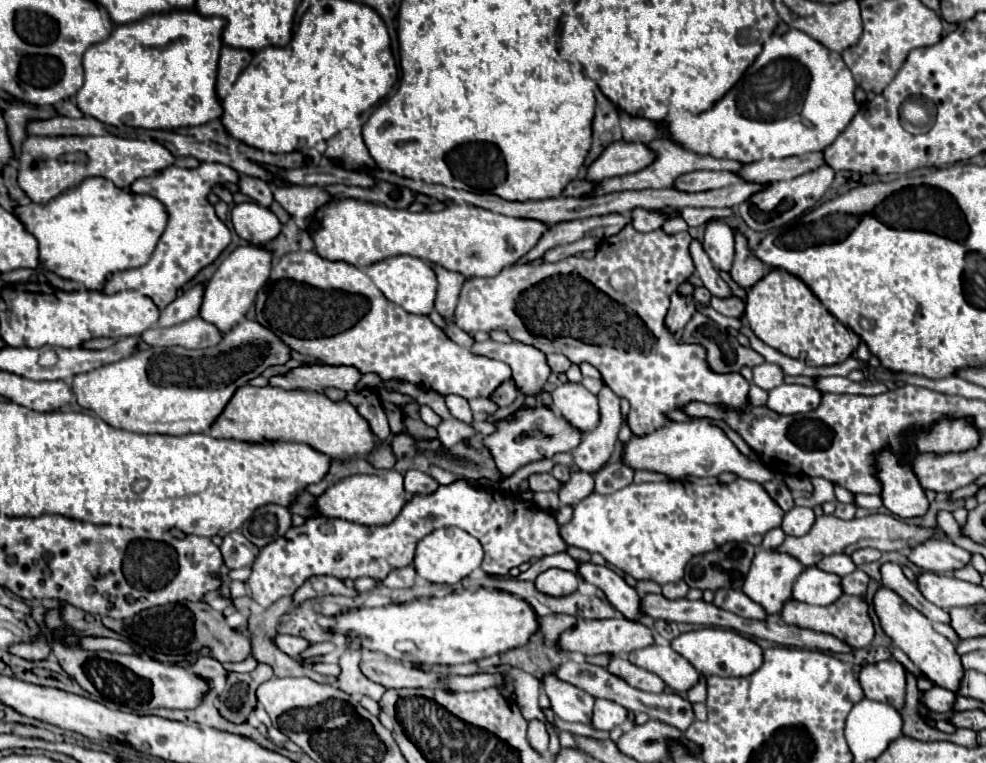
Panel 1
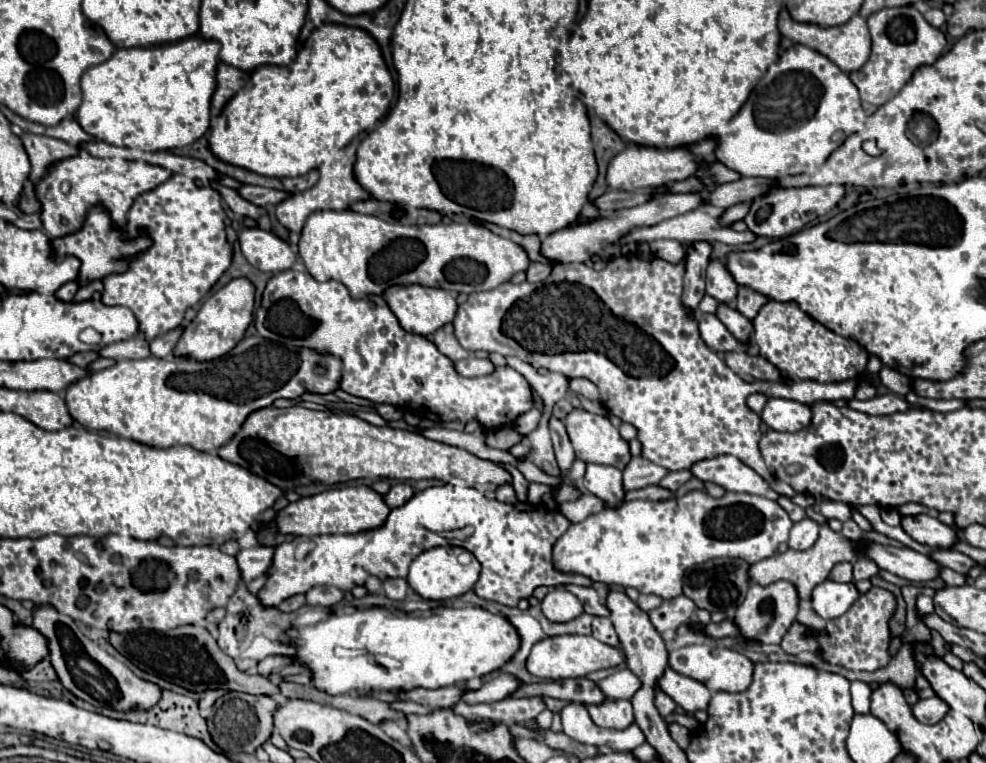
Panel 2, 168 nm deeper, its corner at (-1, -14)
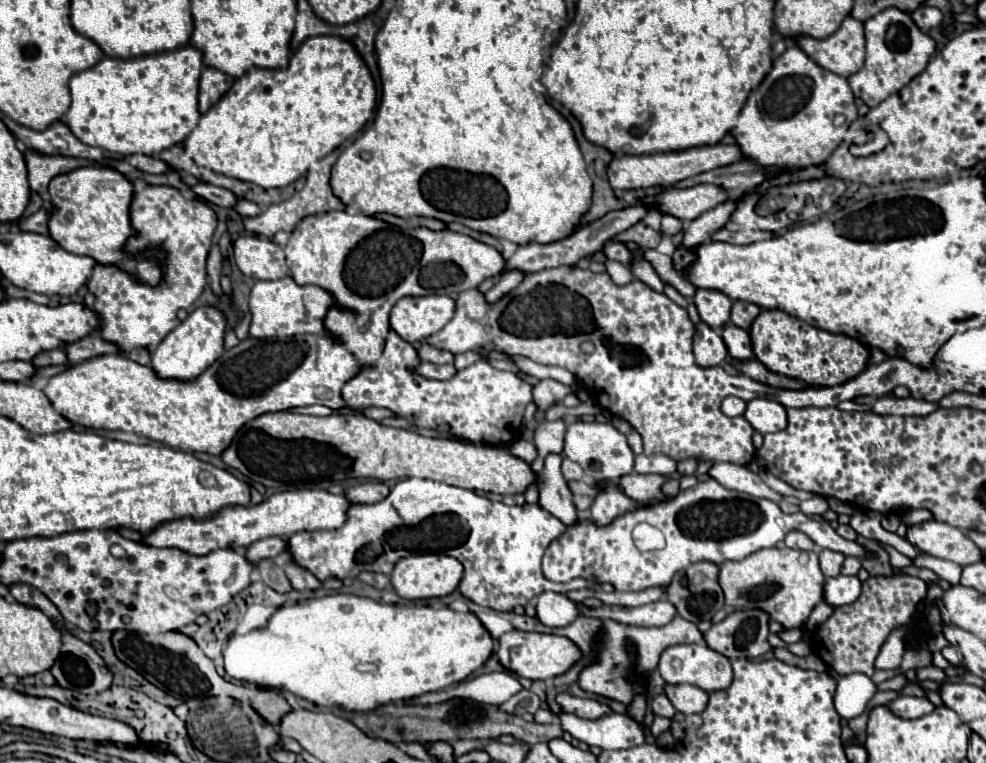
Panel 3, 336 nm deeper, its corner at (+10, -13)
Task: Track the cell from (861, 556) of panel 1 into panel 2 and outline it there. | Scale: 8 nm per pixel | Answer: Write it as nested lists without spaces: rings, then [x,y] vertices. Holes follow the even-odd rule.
[[[857,558],[853,562],[853,580],[867,580],[879,572],[879,566],[867,558]]]

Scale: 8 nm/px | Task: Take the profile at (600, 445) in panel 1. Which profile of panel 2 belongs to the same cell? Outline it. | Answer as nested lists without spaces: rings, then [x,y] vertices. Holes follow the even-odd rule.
[[[587,464],[587,472],[583,478],[583,490],[595,494],[605,502],[607,508],[619,508],[625,498],[625,488],[621,482],[621,470],[613,466]]]

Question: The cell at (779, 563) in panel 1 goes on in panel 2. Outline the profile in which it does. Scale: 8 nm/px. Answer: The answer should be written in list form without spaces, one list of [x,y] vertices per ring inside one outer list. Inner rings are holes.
[[[783,580],[769,586],[753,584],[745,596],[745,602],[737,608],[733,616],[733,624],[739,628],[739,636],[743,640],[755,640],[761,644],[781,644],[781,638],[795,622],[797,610],[799,610],[799,598],[793,584]]]

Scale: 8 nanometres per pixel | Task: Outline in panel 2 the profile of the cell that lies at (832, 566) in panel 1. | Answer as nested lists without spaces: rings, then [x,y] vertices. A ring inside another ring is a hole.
[[[839,562],[839,564],[835,564],[829,578],[835,580],[835,582],[851,582],[851,580],[853,580],[851,564],[849,564],[849,562]]]

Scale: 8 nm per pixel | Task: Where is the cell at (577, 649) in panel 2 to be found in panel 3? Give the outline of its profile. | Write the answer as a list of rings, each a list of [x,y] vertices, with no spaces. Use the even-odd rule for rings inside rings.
[[[512,631],[498,639],[498,657],[500,663],[514,675],[526,677],[526,679],[554,679],[562,673],[566,673],[576,661],[582,659],[582,651],[574,641],[560,635],[546,635],[546,633],[524,633],[524,631]]]

